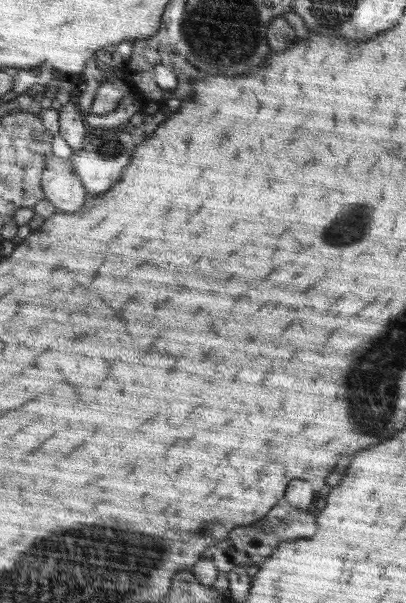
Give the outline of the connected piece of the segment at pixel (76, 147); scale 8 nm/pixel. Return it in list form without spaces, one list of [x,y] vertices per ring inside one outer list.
[[[75,96],[65,106],[59,106],[59,135],[71,146],[73,152],[78,152],[85,141],[85,114],[80,110]]]

